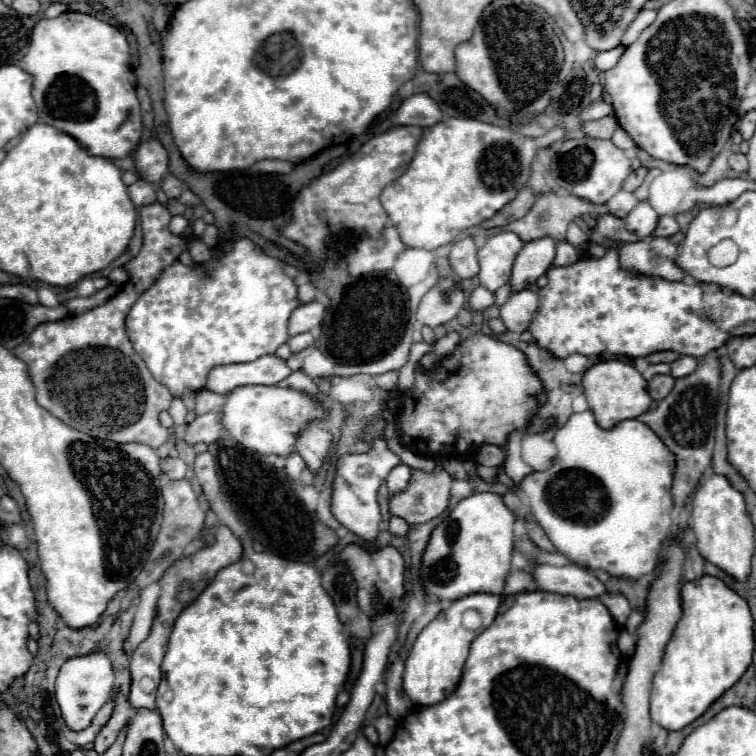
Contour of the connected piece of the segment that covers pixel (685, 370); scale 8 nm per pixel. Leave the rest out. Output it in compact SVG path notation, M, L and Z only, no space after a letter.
M681 356L681 358L677 358L677 360L671 364L671 376L673 376L673 378L687 376L687 374L691 374L691 370L695 370L695 366L697 366L697 358Z

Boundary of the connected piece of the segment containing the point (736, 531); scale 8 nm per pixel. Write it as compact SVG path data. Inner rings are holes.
M711 474L697 488L693 496L691 528L697 538L697 548L705 560L737 580L747 580L747 574L751 574L751 558L755 554L755 526L747 514L743 494L737 492L725 476Z

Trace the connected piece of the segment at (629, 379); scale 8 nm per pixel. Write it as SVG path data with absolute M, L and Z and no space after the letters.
M609 360L609 362L599 362L591 366L583 374L583 392L589 402L591 412L595 414L597 424L605 430L611 430L623 420L641 416L651 406L651 396L647 392L647 380L637 372L634 365L621 360Z

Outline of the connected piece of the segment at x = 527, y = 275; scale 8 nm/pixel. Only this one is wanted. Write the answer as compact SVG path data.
M551 236L527 242L523 250L517 254L513 264L513 274L509 280L513 292L535 284L535 280L547 272L553 260L555 260L555 240Z

